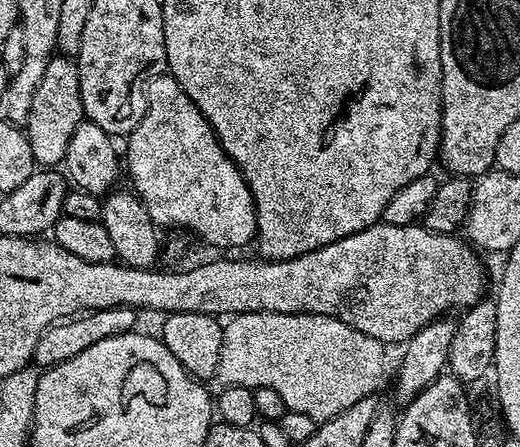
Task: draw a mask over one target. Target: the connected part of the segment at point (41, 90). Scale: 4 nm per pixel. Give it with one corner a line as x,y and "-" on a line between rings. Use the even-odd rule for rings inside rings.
53,56
46,64
46,74
42,76
42,84
38,84
38,92
34,92
34,104
30,104
30,116
26,123
30,152
37,167
59,167
70,148
70,136
74,136
74,128
78,128
83,121
80,74
76,70
76,63
68,56

